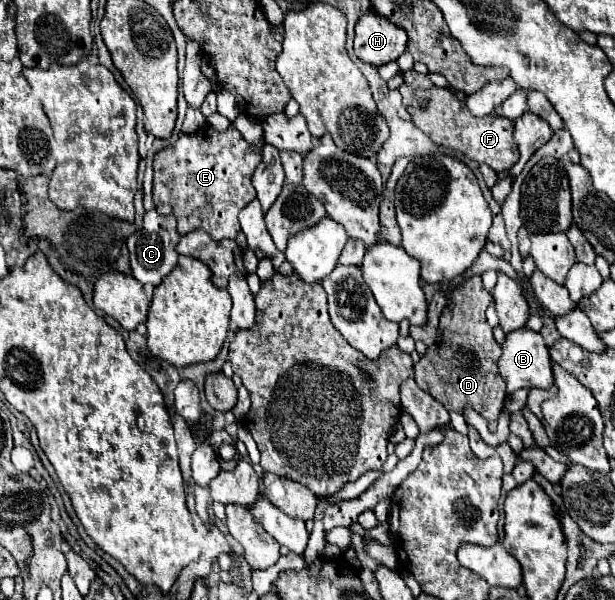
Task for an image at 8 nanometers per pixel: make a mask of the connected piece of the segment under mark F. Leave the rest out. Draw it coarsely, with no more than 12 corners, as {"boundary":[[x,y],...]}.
{"boundary":[[442,87],[398,89],[436,145],[490,165],[518,161],[514,121],[474,117]]}

